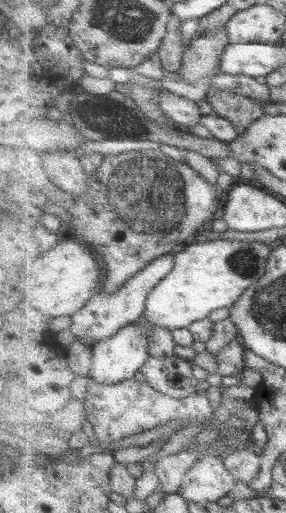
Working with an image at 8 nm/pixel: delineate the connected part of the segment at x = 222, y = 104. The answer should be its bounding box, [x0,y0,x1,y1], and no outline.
[206,90,266,135]

